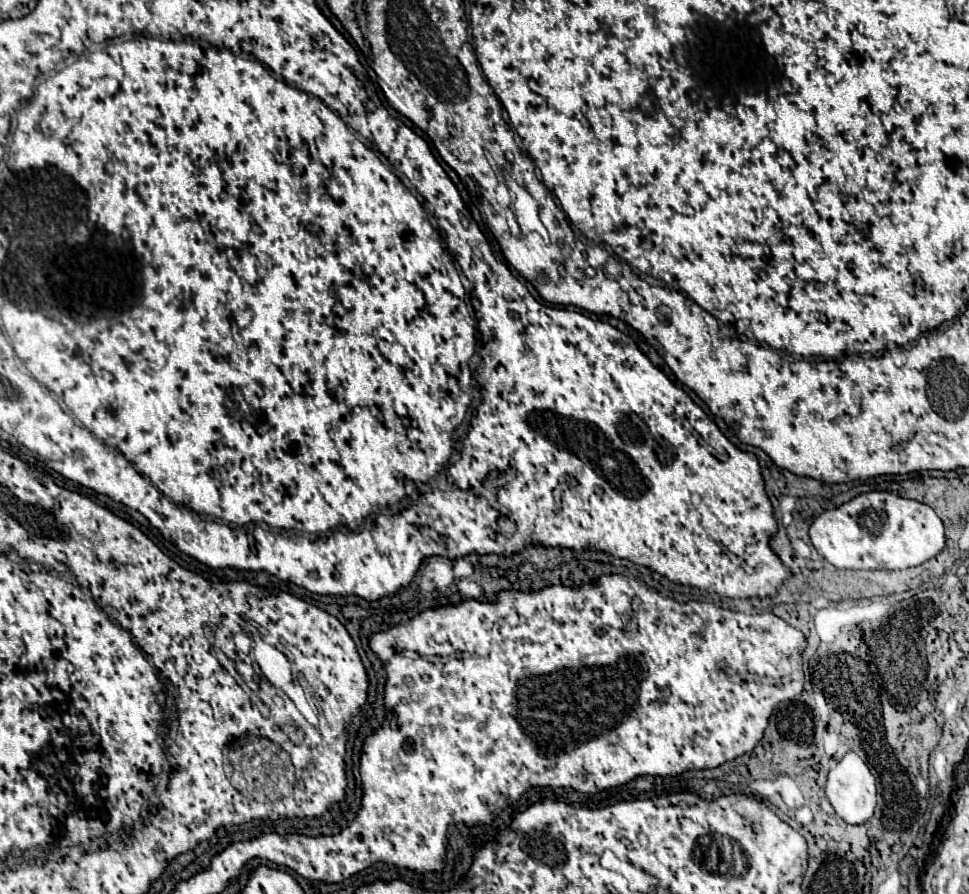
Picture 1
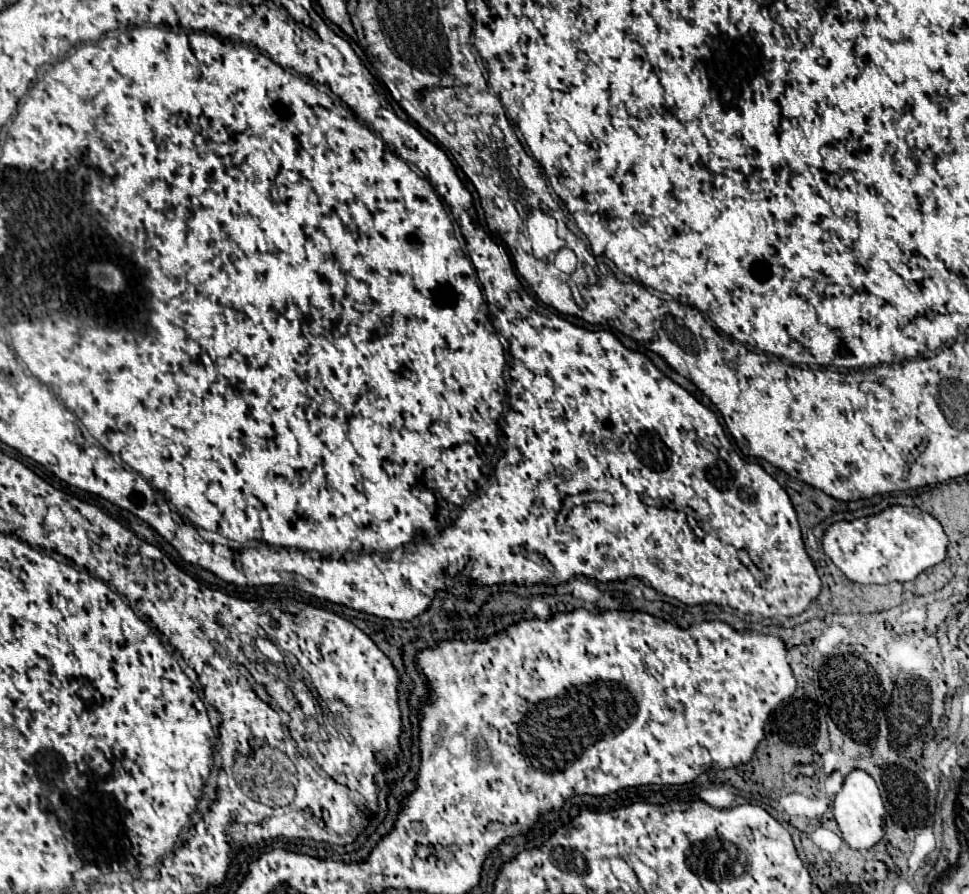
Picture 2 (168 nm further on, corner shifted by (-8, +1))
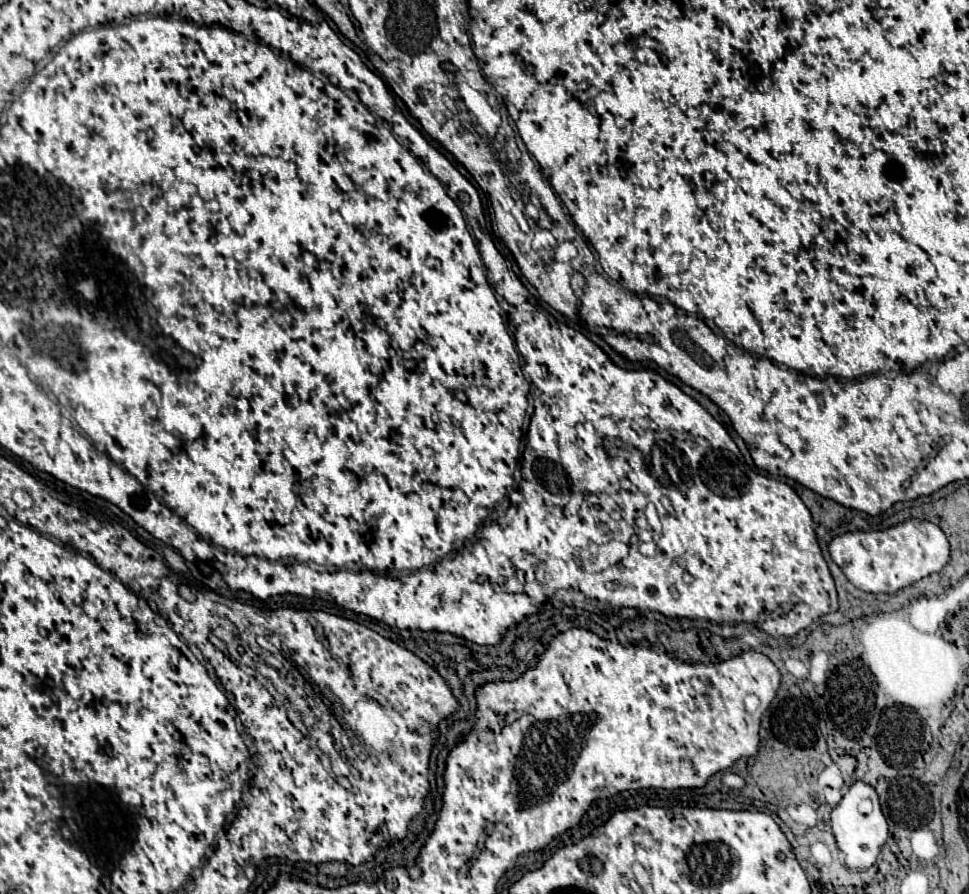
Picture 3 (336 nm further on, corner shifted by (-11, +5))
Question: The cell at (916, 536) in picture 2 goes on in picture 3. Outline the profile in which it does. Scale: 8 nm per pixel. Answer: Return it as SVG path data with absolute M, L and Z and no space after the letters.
M907 520L881 532L847 532L843 536L837 536L829 544L829 554L833 562L843 570L847 580L859 590L871 594L895 594L921 578L941 572L943 566L949 562L949 542L937 524L931 524L927 520Z

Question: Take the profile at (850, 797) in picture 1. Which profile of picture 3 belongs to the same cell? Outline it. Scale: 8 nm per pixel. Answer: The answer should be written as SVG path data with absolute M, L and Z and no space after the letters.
M855 782L849 788L849 792L845 792L841 802L833 808L831 830L833 830L833 836L837 840L839 850L843 852L845 868L851 872L869 870L877 862L877 858L887 842L887 822L885 822L885 816L881 812L881 806L879 806L877 792L869 784Z

